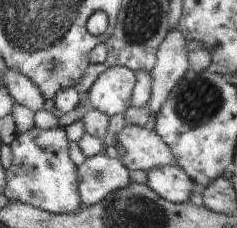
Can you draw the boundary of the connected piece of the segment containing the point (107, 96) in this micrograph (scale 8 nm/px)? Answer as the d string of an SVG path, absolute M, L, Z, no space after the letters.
M112 66L90 90L90 107L110 116L125 113L133 104L138 73L127 66Z

